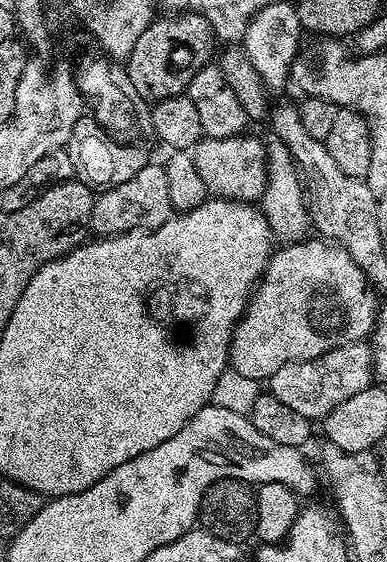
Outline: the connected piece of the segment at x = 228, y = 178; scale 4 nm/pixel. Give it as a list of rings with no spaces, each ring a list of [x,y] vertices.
[[[250,132],[235,138],[203,137],[192,151],[196,170],[207,191],[215,198],[233,198],[235,202],[257,203],[264,196],[268,182],[267,143],[253,138]]]

